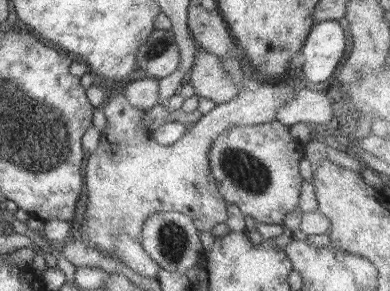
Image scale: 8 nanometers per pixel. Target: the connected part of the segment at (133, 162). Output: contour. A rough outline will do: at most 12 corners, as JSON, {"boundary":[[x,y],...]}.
{"boundary":[[261,80],[215,104],[171,146],[122,93],[87,157],[76,228],[114,258],[152,213],[224,224],[214,136],[274,120],[292,87]]}

